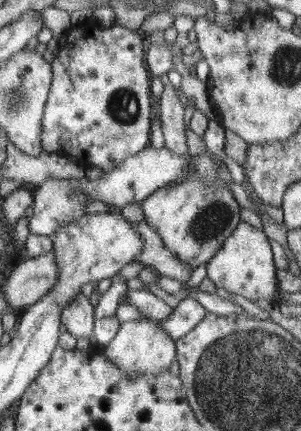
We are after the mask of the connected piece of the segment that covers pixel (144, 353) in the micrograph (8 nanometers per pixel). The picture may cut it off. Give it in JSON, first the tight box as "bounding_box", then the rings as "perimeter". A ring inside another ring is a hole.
{"bounding_box":[103,316,177,377],"perimeter":[[[144,316],[139,321],[123,322],[115,338],[110,344],[104,345],[103,353],[113,365],[117,365],[127,377],[133,375],[159,375],[161,371],[169,369],[169,366],[177,358],[175,341],[171,340],[163,331],[159,320]]]}

